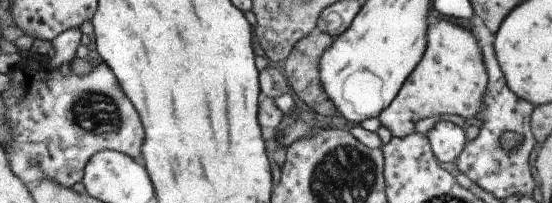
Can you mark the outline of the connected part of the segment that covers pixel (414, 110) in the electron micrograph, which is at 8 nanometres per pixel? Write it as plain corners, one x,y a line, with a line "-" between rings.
439,19
429,24
426,29
426,48
419,63
413,68
409,77
403,82
391,103
378,115
380,125
391,132
391,136
402,138
413,133
413,127
419,119
435,115
459,115
463,119
476,117
482,109
482,97
486,92
487,72
481,57
480,44
476,42
467,28

